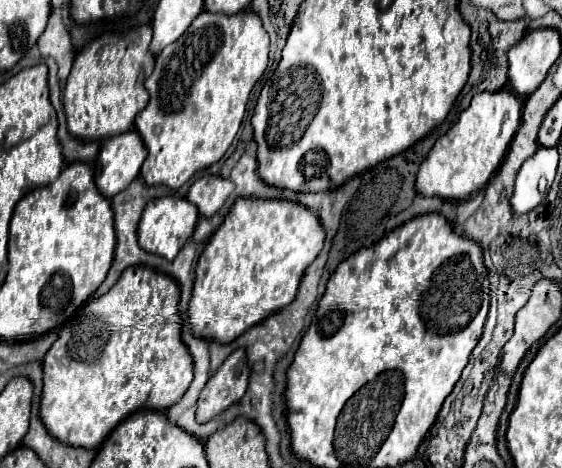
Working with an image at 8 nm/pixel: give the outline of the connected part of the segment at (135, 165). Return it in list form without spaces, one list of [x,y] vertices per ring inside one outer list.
[[[135,130],[111,136],[103,142],[97,156],[97,188],[105,198],[113,198],[139,176],[139,168],[147,158],[147,150]]]

